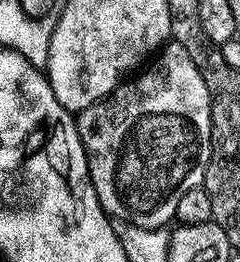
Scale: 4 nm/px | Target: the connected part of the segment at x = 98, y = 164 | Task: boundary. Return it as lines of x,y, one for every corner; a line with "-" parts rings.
174,43
164,45
142,72
124,80
111,96
78,113
77,124
97,199
103,210
112,218
120,217
120,222
151,229
166,226
166,221
175,221
181,195
203,184
211,158
211,100
209,87
205,87
201,71
197,71
185,47

